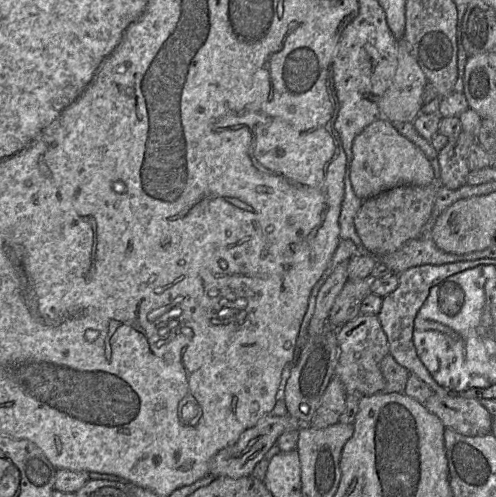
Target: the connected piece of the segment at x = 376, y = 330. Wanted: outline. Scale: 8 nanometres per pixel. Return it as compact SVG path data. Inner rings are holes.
M360 314L354 320L337 330L339 357L335 367L335 376L342 382L346 396L371 396L385 393L385 379L380 363L389 354L388 339L377 315Z

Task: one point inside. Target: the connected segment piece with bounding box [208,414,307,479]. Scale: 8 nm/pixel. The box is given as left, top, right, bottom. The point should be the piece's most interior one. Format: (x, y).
(237, 460)

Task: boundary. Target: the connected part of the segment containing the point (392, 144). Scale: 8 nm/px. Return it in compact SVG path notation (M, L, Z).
M385 118L372 122L354 138L352 154L351 185L362 200L399 186L426 186L438 182L425 154Z

